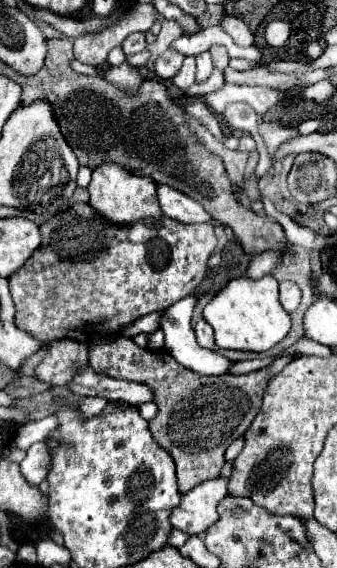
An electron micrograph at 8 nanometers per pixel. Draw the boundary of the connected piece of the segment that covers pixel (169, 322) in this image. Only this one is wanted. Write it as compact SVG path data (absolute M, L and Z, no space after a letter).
M195 295L173 303L171 307L161 311L159 327L165 333L165 349L185 367L203 373L203 375L223 375L227 373L231 361L215 351L201 349L195 341L195 333L191 329L191 313L197 303Z

